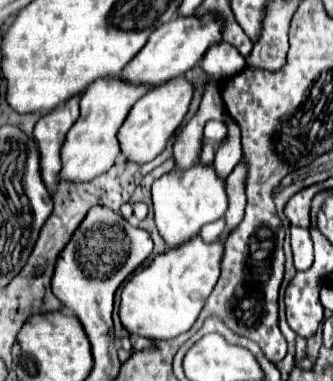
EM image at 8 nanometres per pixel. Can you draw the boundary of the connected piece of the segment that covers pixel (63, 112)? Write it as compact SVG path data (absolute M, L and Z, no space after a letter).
M78 96L60 104L56 110L52 110L50 114L46 114L36 122L34 138L40 150L40 174L50 194L56 192L56 186L60 182L58 178L62 170L60 148L76 118L78 118Z

